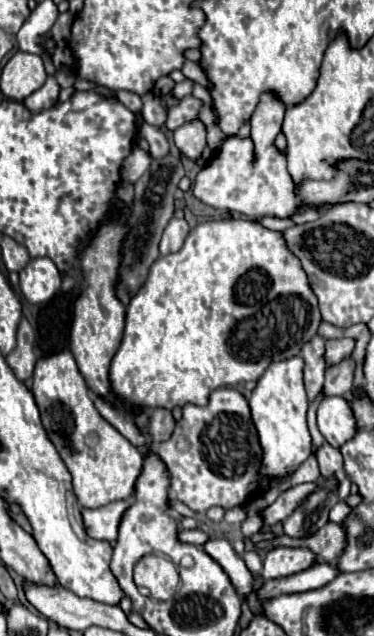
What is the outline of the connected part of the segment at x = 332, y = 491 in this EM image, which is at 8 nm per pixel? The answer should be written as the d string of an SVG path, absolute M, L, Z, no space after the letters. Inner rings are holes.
M330 477L322 483L322 489L310 495L286 521L284 535L310 537L328 521L330 507L338 503L338 479Z

